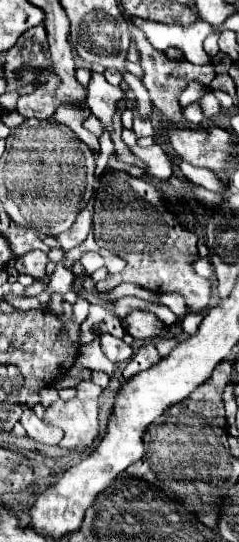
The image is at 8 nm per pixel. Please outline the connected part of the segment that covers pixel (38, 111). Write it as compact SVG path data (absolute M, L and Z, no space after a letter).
M50 72L46 84L38 84L30 92L24 92L18 100L18 114L24 118L38 118L38 120L54 120L54 94L58 90L58 76Z

